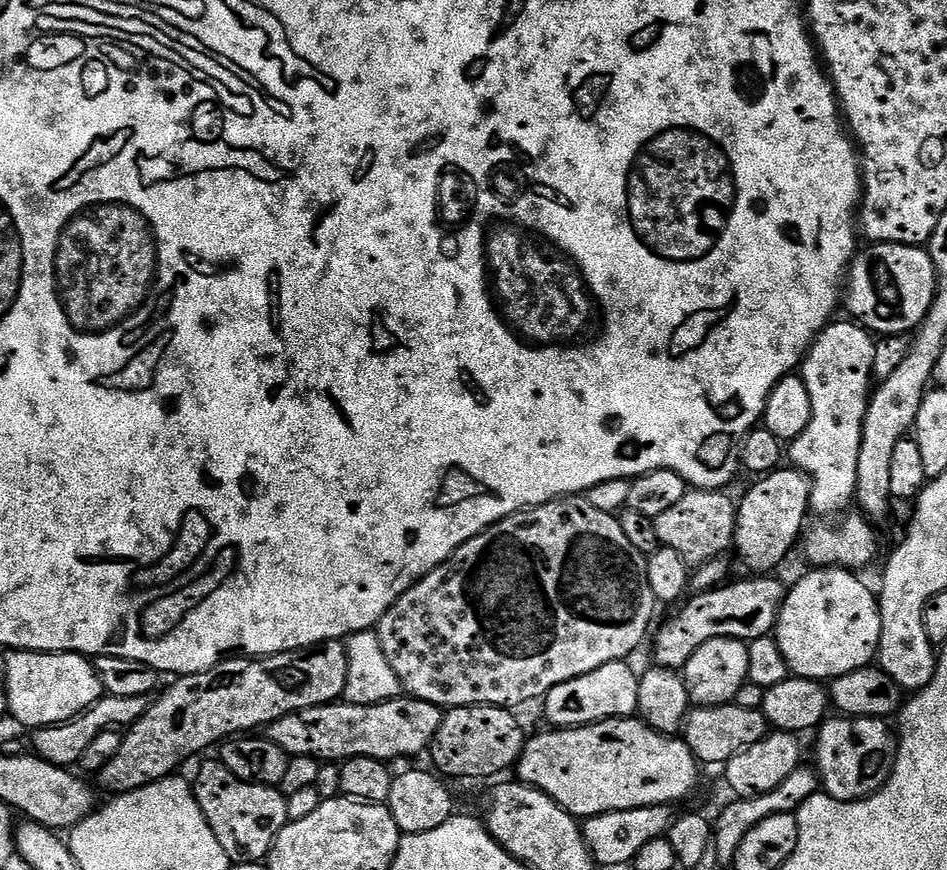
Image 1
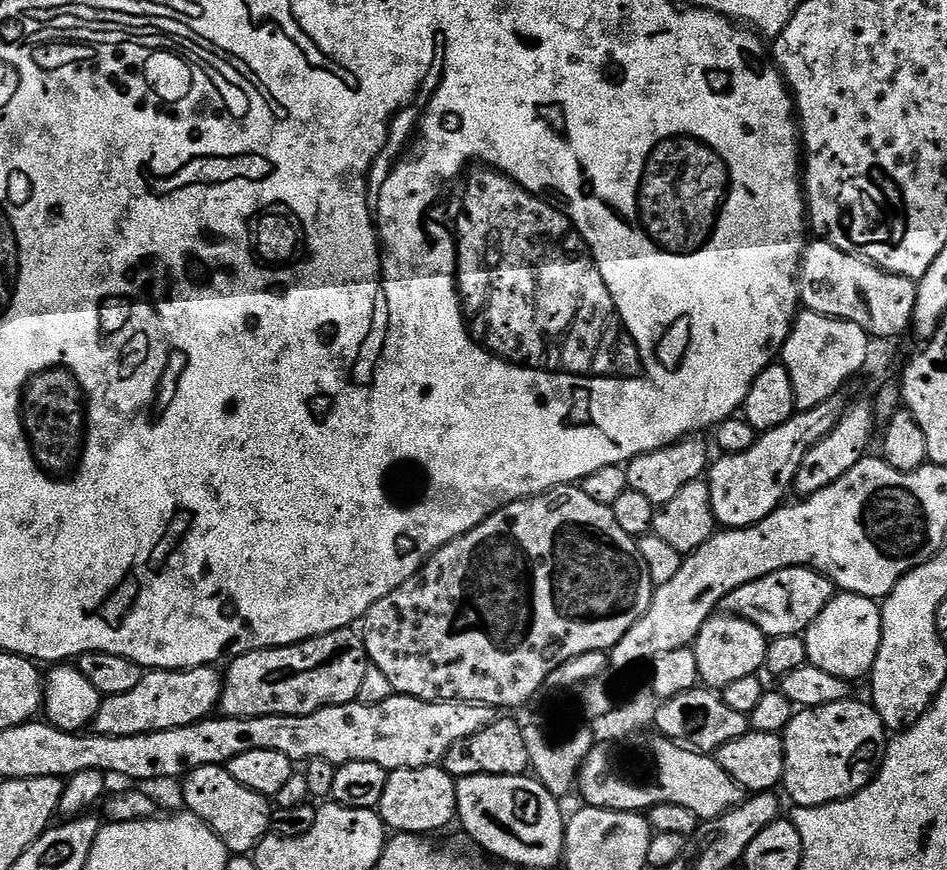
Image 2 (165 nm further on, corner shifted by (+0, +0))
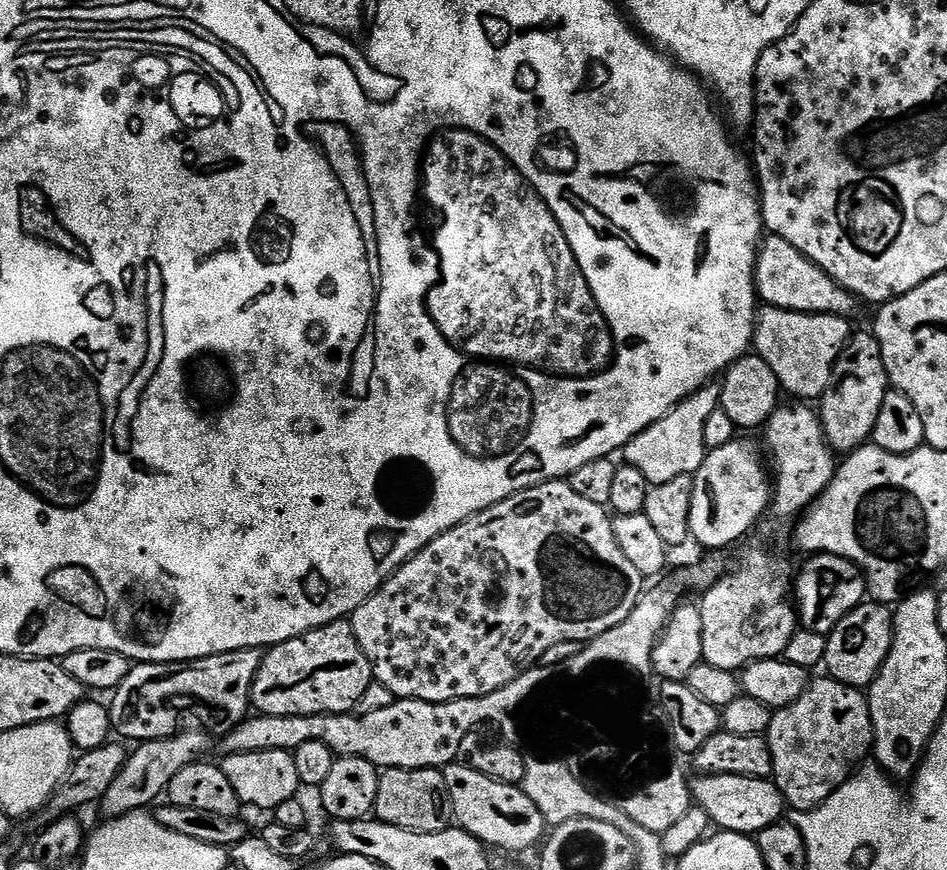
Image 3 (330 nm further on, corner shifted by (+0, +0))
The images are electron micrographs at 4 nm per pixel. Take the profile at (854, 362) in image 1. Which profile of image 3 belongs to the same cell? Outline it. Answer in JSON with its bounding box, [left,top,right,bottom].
[755,307,849,402]

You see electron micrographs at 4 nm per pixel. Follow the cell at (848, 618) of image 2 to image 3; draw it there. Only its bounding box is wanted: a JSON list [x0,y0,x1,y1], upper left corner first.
[823,602,893,689]

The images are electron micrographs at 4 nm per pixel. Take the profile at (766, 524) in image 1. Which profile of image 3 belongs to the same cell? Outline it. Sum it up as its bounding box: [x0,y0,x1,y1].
[818,331,890,454]

